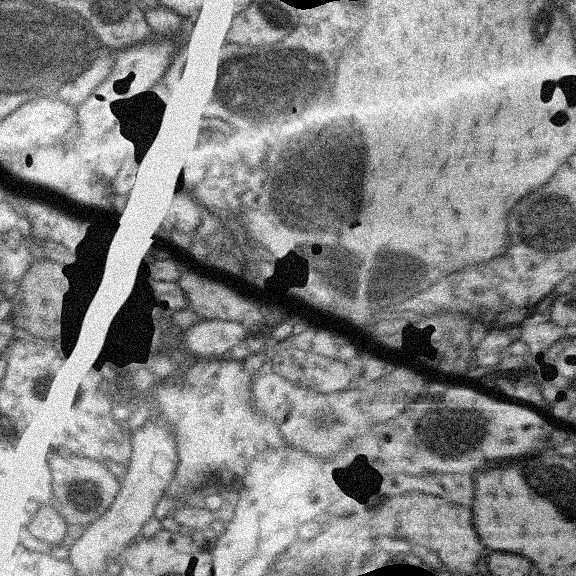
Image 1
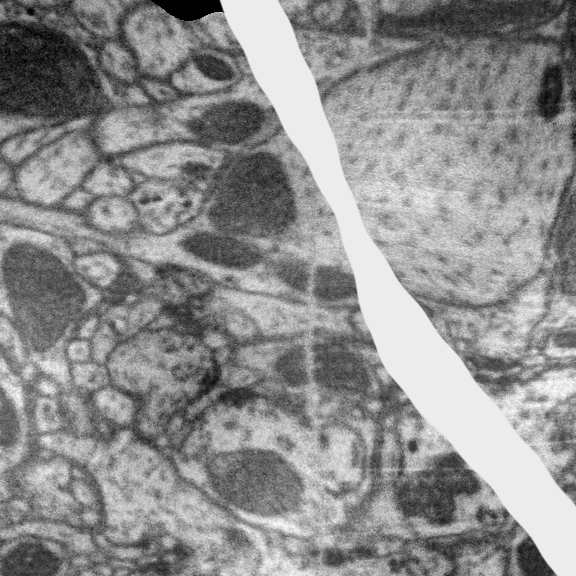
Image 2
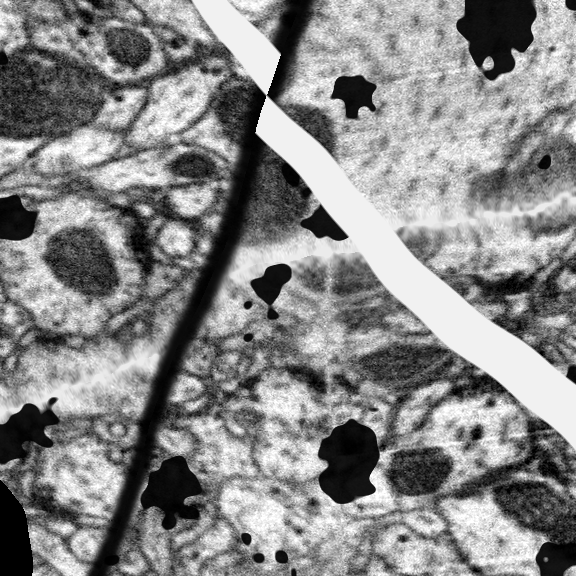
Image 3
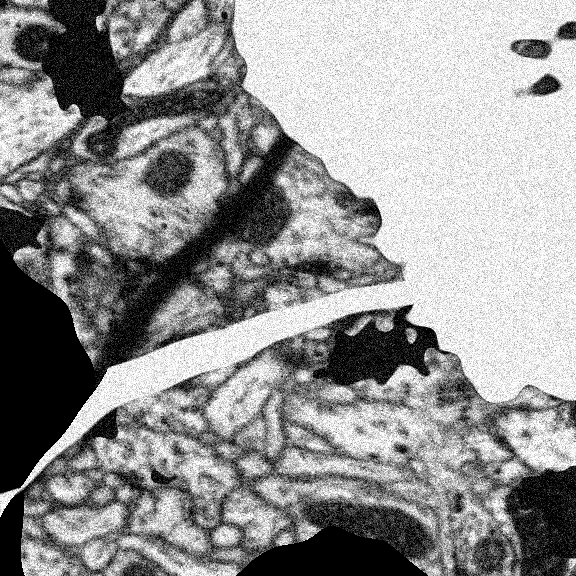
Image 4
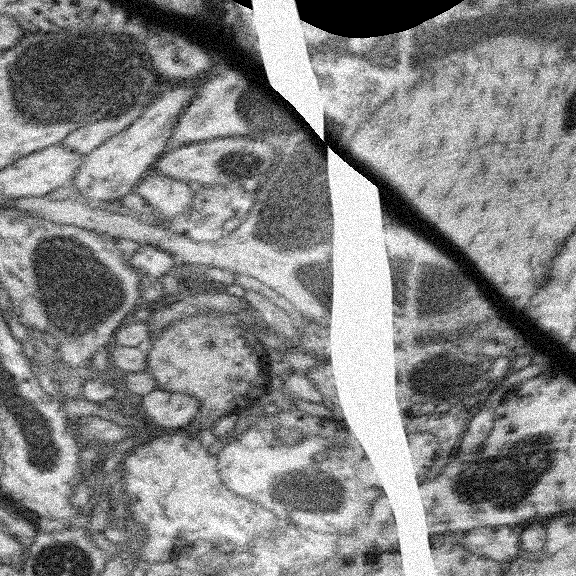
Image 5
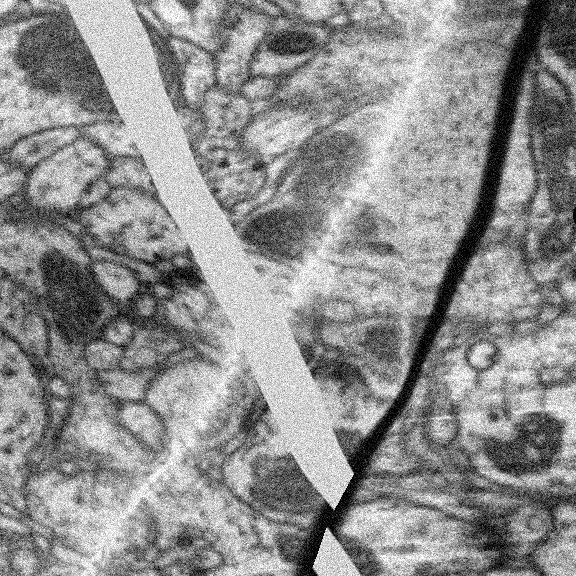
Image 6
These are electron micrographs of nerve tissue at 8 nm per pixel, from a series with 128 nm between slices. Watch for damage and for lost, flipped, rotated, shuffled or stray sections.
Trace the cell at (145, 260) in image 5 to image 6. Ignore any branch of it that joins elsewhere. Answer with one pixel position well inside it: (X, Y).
(119, 283)

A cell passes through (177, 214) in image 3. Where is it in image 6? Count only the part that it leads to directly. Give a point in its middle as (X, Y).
(128, 172)

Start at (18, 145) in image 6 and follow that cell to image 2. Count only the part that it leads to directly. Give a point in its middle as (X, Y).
(17, 149)

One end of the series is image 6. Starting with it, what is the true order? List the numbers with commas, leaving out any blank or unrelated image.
6, 2, 5, 1, 3, 4

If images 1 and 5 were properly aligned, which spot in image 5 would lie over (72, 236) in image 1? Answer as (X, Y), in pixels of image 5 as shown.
(61, 323)

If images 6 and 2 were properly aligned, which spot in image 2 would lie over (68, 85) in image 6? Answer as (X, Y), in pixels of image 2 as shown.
(32, 92)

